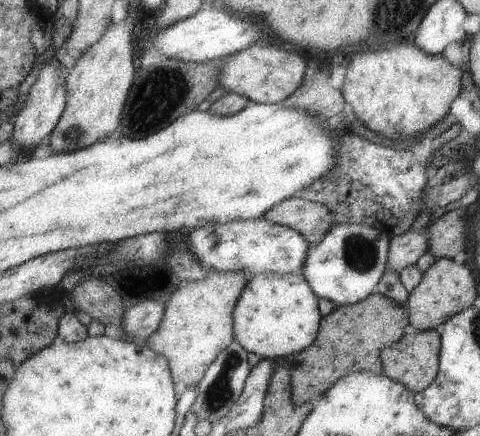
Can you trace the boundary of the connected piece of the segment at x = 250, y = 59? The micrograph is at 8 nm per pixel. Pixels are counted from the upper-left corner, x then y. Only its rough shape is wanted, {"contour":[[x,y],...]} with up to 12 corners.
{"contour":[[265,42],[225,58],[219,86],[281,103],[302,85],[305,56]]}

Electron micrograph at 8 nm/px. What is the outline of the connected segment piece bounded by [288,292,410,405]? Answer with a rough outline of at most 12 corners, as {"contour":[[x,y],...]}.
{"contour":[[381,293],[338,305],[289,356],[292,401],[384,374],[410,308]]}

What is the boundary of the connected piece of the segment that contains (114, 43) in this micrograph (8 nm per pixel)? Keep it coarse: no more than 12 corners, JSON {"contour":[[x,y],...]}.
{"contour":[[137,12],[77,58],[53,154],[119,128],[137,74]]}

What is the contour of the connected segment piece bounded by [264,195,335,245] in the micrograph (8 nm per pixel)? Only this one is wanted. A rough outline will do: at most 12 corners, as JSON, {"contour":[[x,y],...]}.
{"contour":[[301,195],[280,202],[264,217],[298,230],[311,245],[335,225],[327,206]]}

